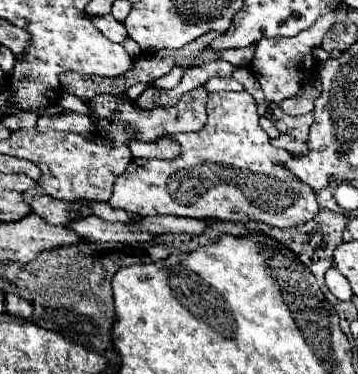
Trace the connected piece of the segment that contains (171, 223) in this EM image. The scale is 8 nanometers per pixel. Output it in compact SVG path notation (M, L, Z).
M158 215L158 217L146 217L136 223L142 229L148 229L150 233L190 233L190 235L200 235L206 231L208 223L206 221L196 221L188 217L168 217L168 215Z

